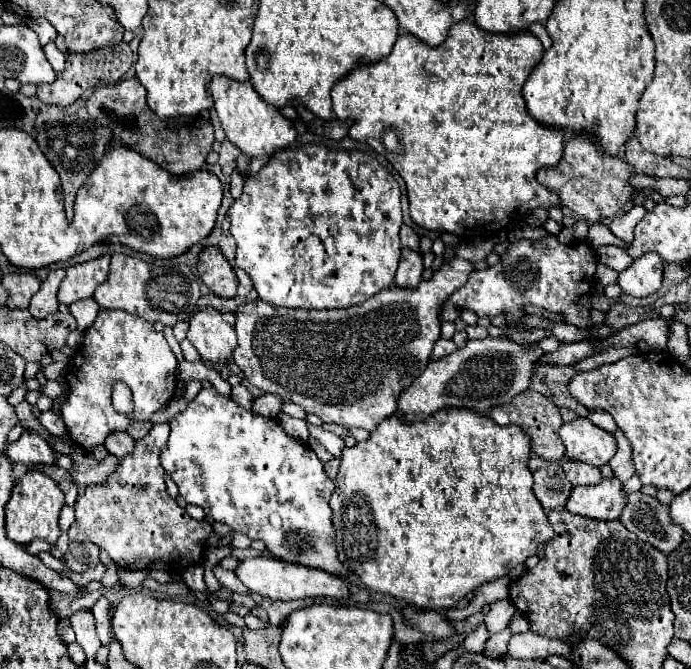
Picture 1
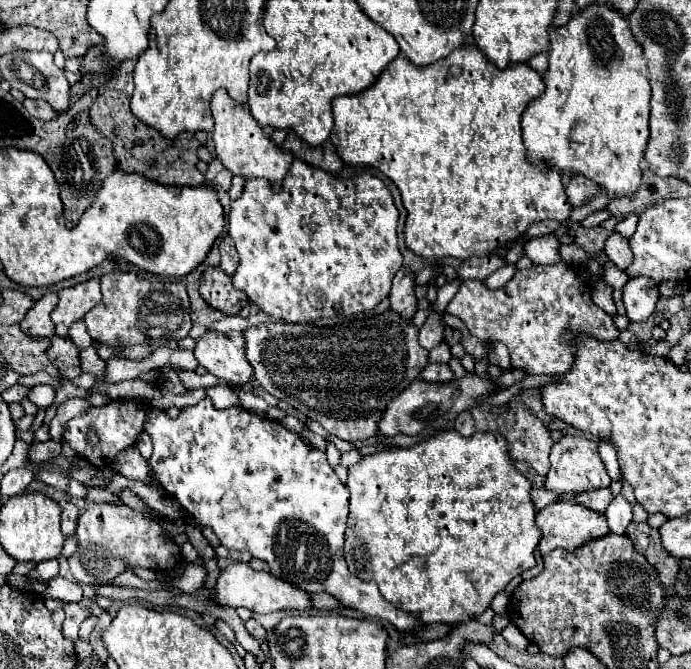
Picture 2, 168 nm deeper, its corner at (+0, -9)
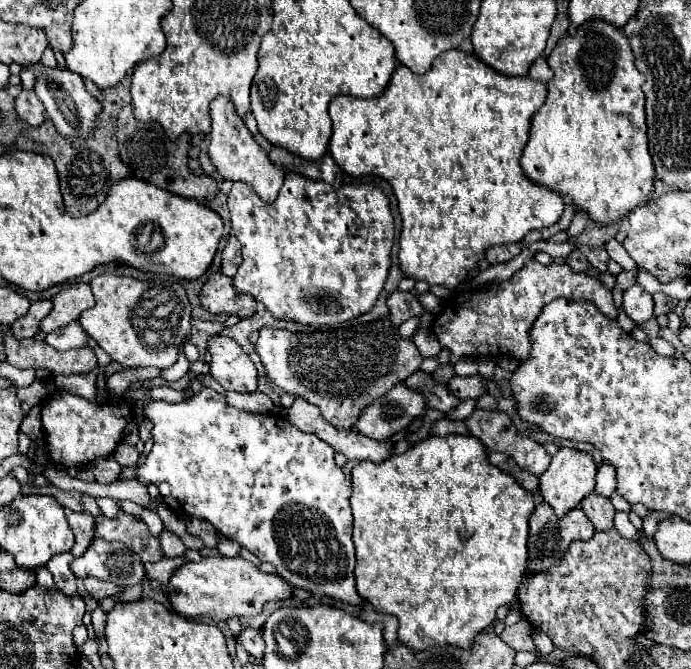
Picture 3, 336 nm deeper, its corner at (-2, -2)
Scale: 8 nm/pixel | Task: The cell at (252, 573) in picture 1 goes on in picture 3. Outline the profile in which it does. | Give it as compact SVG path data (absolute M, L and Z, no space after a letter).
M203 557L199 563L189 561L179 567L167 585L167 595L177 613L185 617L205 617L225 621L229 617L259 615L269 601L285 601L293 597L293 587L279 575L261 573L243 557Z

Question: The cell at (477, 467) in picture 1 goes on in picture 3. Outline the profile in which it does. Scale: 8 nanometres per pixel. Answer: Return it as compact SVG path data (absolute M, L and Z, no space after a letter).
M445 435L445 437L427 437L425 441L413 445L403 455L393 455L385 461L361 461L351 469L353 493L351 493L351 509L353 509L353 543L357 551L357 567L355 581L357 591L367 603L383 613L391 613L399 619L399 641L403 645L413 647L415 651L429 649L433 645L451 643L457 647L471 647L475 635L483 631L493 619L495 611L501 605L509 605L517 599L517 587L523 581L523 571L527 569L527 535L529 535L529 517L535 511L533 495L519 487L511 475L499 471L499 467L491 467L487 463L487 449L479 443L479 439L471 435Z

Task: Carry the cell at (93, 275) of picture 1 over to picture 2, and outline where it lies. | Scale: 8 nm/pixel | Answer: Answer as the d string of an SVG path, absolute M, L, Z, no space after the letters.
M91 278L73 288L63 288L57 294L59 294L59 304L55 306L51 320L55 324L65 324L65 326L71 326L73 322L81 320L91 308L95 308L101 302L97 278Z

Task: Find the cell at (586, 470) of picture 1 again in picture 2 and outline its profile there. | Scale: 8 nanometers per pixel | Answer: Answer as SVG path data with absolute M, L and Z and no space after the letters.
M601 488L601 490L593 490L589 494L577 494L577 498L573 502L597 512L597 514L605 514L605 508L609 506L609 502L613 500L613 494L609 488Z

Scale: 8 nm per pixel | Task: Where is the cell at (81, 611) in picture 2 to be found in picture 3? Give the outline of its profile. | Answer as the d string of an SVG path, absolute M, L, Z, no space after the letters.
M59 553L59 555L53 555L49 561L47 561L47 569L51 571L53 579L55 579L55 585L59 591L63 591L65 595L77 595L79 599L83 599L83 595L79 595L77 591L77 585L75 585L75 575L73 571L69 569L69 563L73 561L73 553Z

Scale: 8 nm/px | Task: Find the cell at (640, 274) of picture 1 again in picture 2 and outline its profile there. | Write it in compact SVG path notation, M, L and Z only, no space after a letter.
M645 276L631 278L623 288L623 304L629 322L647 320L653 314L657 300L659 300L659 288L651 278Z

